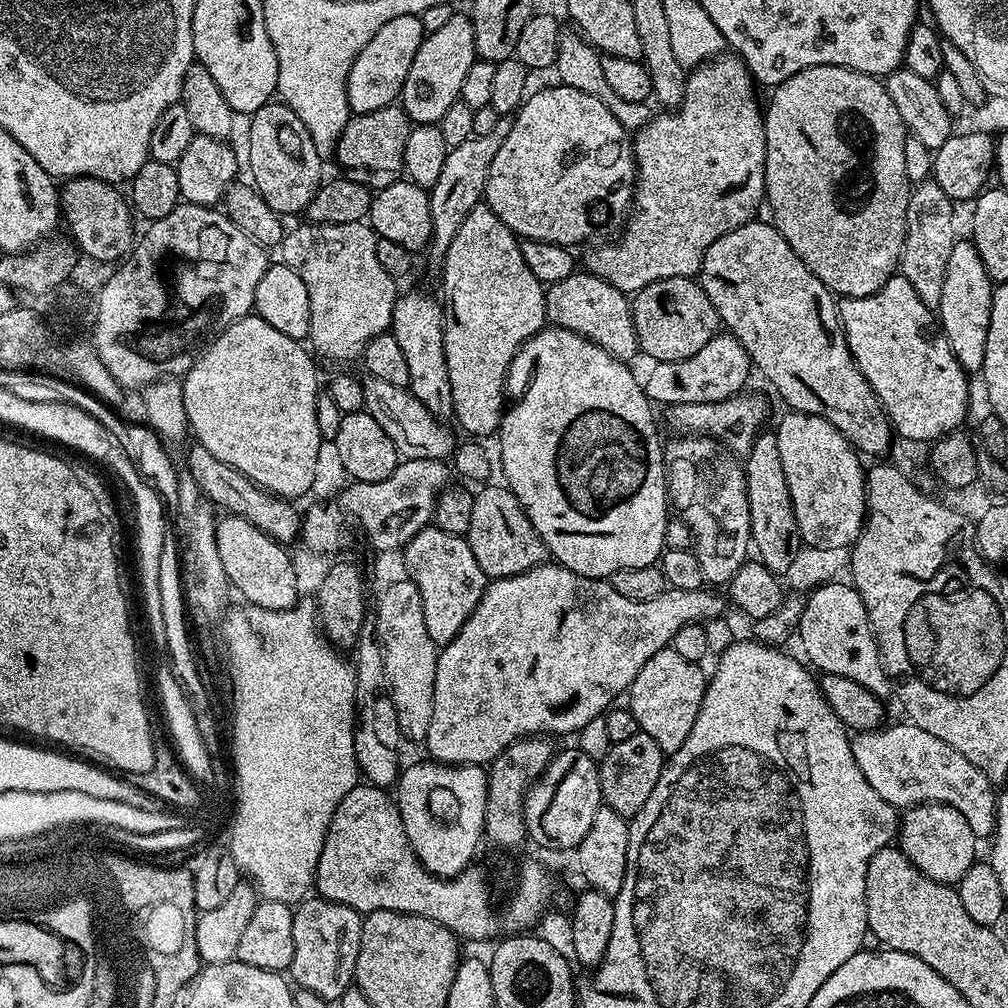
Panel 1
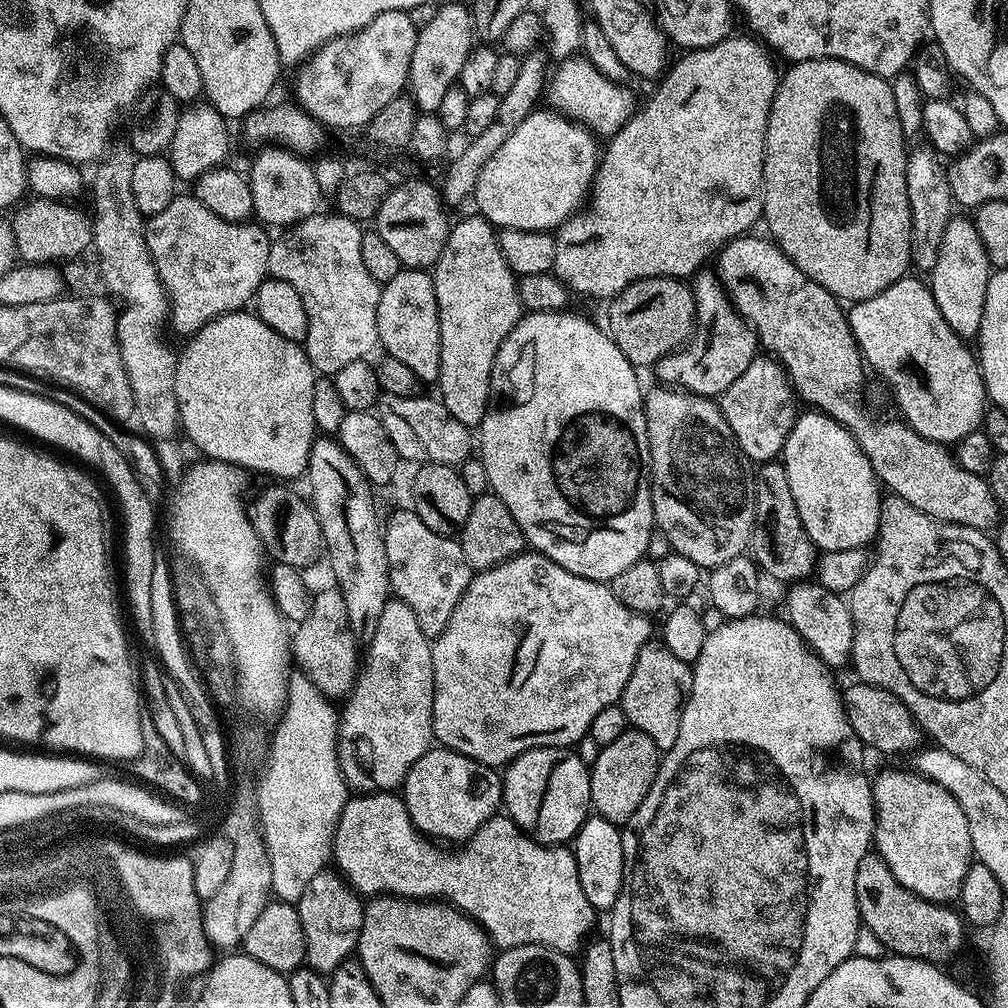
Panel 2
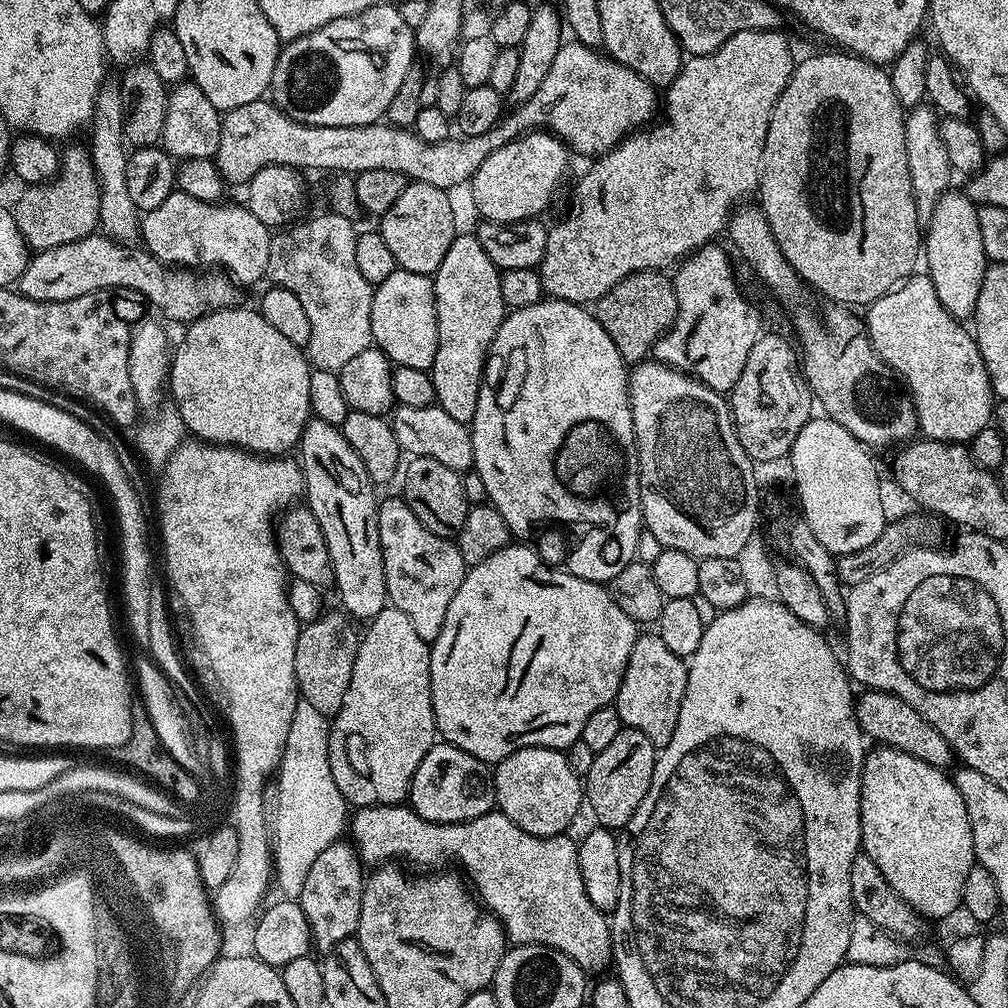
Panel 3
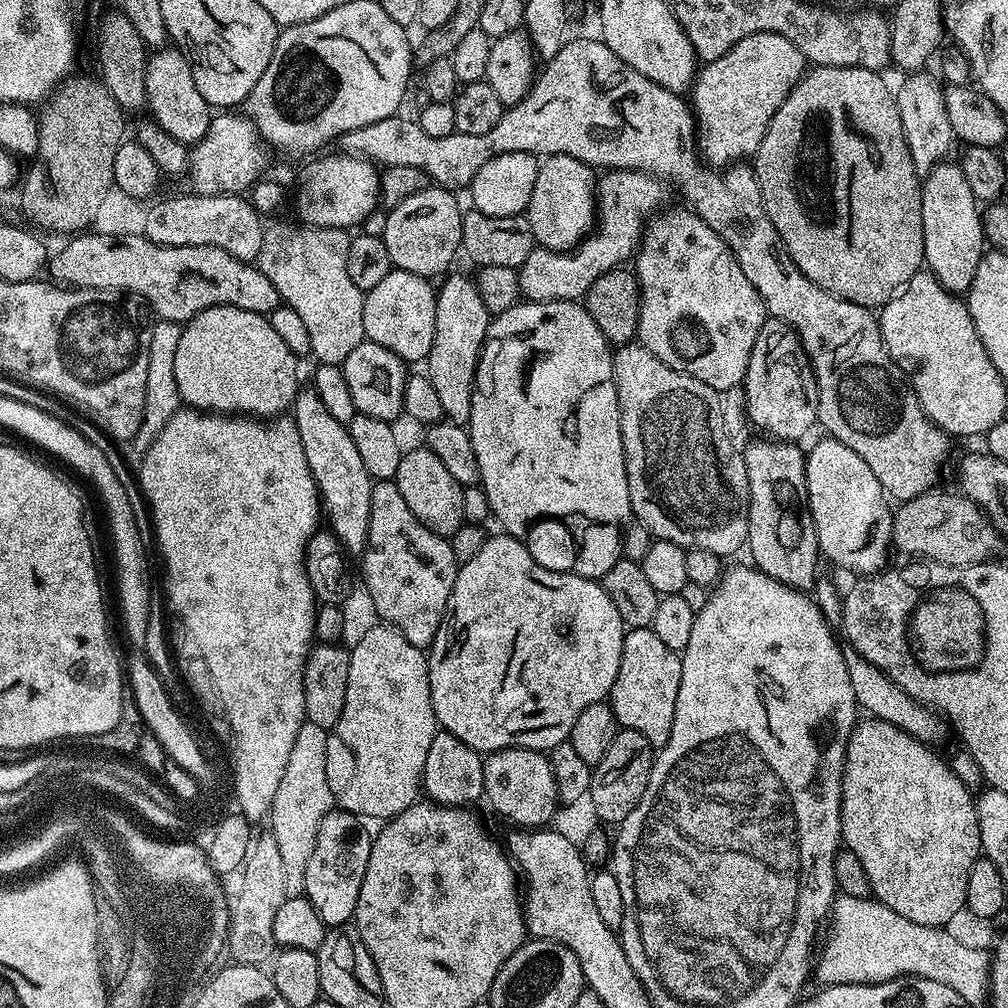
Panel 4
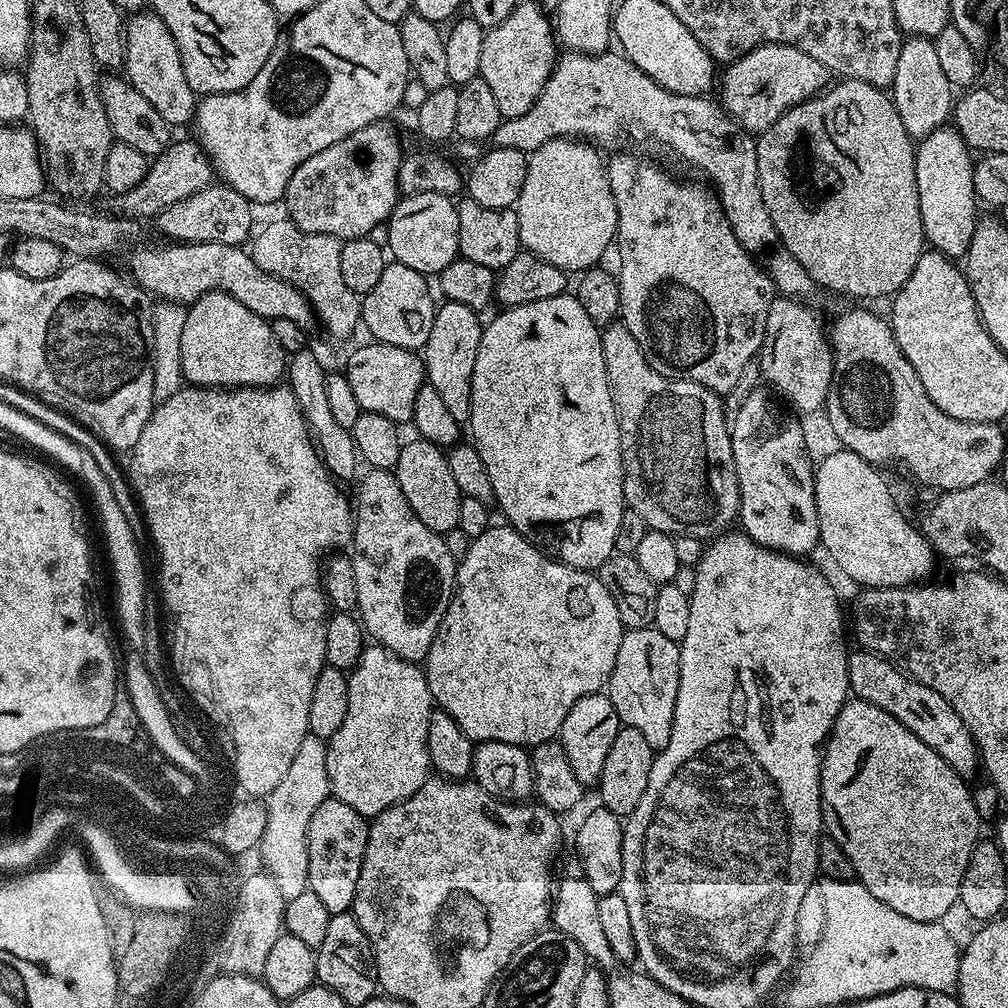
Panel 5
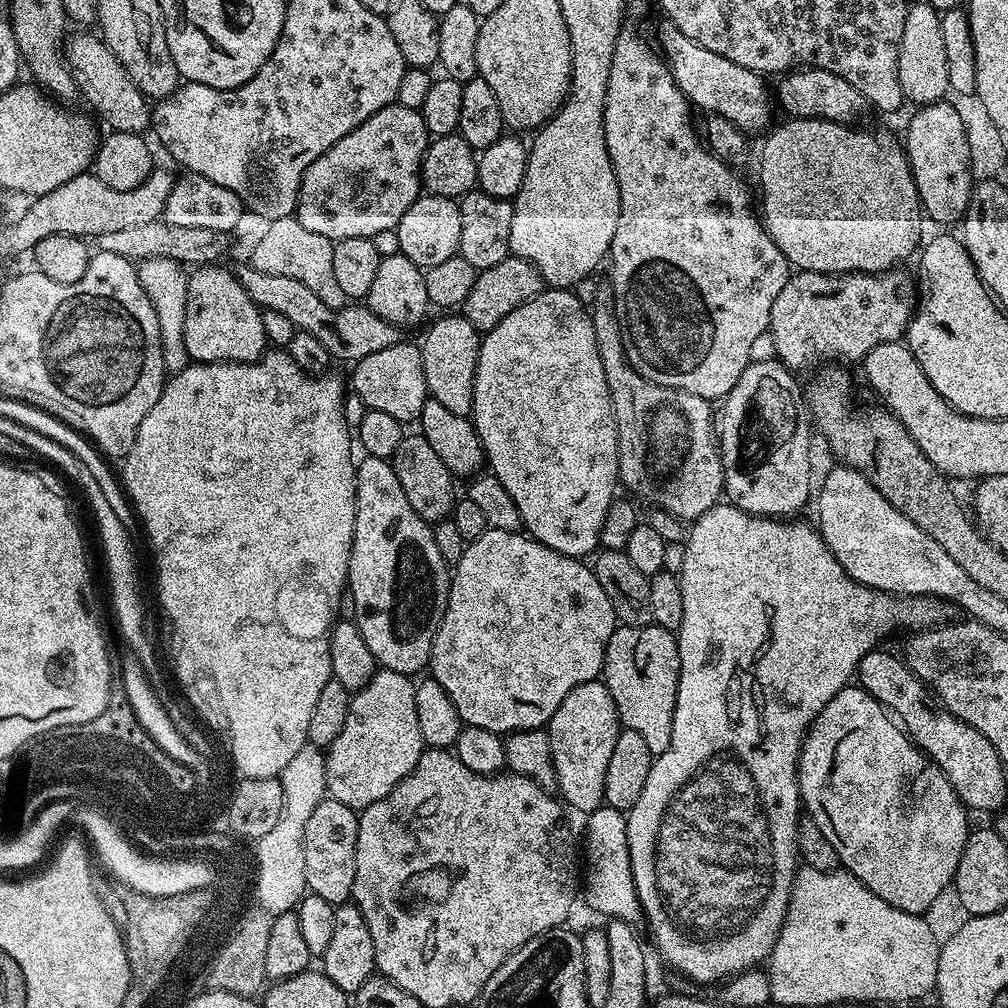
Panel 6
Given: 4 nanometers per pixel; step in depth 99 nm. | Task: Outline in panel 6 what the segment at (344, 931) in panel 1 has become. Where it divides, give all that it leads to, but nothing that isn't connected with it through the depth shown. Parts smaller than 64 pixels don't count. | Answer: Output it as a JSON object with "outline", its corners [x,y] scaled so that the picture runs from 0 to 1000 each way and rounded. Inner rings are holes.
{"outline":[[[323,792],[312,800],[312,808],[304,814],[304,827],[300,827],[300,851],[304,851],[304,881],[315,891],[323,891],[330,899],[349,893],[351,879],[351,843],[355,839],[354,803],[339,796]]]}

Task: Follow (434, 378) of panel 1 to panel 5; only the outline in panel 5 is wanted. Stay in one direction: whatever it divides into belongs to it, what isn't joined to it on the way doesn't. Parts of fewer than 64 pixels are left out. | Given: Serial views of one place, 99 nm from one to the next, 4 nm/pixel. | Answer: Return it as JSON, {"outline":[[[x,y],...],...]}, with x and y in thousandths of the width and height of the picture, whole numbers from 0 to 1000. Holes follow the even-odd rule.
{"outline":[[[392,260],[382,261],[371,288],[360,291],[357,304],[357,316],[360,324],[365,324],[365,329],[370,338],[396,345],[420,346],[423,335],[427,335],[427,323],[431,323],[434,299],[429,299],[429,290],[425,287],[426,275],[415,268],[407,268],[407,264],[399,264]]]}

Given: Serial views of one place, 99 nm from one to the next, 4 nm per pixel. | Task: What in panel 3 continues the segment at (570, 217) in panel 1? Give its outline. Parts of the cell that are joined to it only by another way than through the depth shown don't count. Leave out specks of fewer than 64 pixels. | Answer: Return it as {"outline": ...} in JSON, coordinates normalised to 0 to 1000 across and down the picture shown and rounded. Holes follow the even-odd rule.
{"outline":[[[543,129],[521,131],[510,141],[490,149],[466,180],[468,202],[481,219],[489,222],[509,222],[515,218],[535,215],[544,206],[552,182],[563,171],[565,148],[554,135]]]}

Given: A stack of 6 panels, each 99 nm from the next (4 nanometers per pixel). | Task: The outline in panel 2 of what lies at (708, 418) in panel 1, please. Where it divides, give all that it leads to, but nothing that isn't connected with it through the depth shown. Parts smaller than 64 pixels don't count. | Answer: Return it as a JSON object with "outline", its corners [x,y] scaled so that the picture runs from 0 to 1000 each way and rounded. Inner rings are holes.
{"outline":[[[751,352],[736,372],[712,394],[712,400],[735,446],[747,458],[766,458],[778,447],[778,439],[792,412],[792,394],[778,364],[761,352]]]}

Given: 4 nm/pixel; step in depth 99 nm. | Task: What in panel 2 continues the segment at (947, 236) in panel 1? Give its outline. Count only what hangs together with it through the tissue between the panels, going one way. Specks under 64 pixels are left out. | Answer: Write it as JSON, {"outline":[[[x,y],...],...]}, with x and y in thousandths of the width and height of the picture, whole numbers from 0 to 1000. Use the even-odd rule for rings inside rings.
{"outline":[[[922,148],[908,149],[900,161],[900,195],[904,206],[904,254],[906,265],[923,270],[930,260],[938,226],[945,217],[946,199],[942,188],[939,166]]]}

